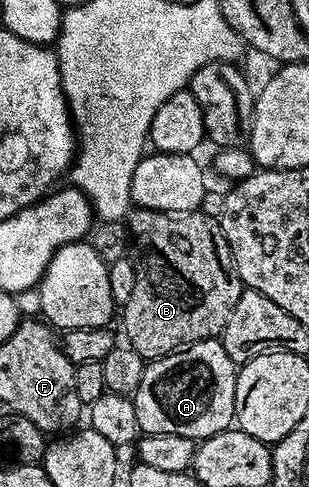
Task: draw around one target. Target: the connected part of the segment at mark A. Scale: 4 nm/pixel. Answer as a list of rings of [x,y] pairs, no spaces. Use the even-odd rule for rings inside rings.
[[[217,338],[192,342],[180,350],[162,358],[152,359],[139,380],[139,388],[131,395],[135,416],[146,434],[171,432],[175,436],[187,436],[194,440],[204,440],[219,432],[230,429],[235,422],[235,388],[237,387],[238,363],[227,356],[227,348]]]

